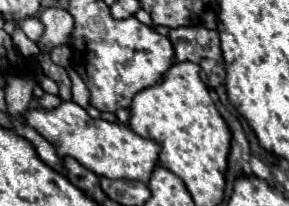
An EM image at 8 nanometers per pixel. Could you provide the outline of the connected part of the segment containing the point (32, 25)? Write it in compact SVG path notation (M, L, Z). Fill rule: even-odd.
M26 18L24 20L24 32L32 42L38 42L44 34L44 24L38 18Z

